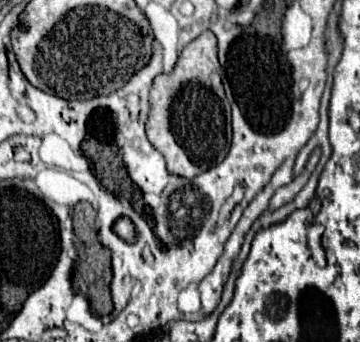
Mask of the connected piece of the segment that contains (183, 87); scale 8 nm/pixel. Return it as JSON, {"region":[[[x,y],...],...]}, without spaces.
{"region":[[[202,31],[190,41],[170,73],[160,73],[150,87],[150,113],[146,119],[146,137],[156,151],[166,157],[172,175],[192,179],[218,165],[230,149],[230,105],[226,101],[216,57],[216,37]]]}

